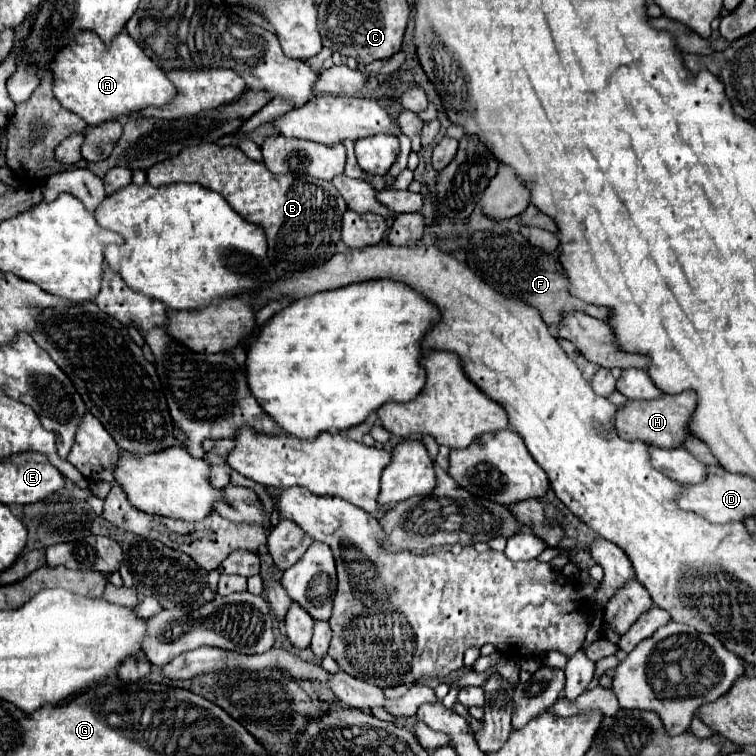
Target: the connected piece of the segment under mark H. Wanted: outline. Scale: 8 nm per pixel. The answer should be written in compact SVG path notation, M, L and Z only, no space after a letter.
M684 391L680 395L660 395L658 399L652 401L626 401L626 405L622 405L616 411L612 423L622 439L638 439L650 445L662 445L664 449L682 447L682 441L688 437L686 423L694 413L694 407L696 407L694 391Z

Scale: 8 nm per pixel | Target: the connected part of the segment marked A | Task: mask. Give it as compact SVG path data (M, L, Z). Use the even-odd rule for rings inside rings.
M76 31L70 45L60 49L52 59L50 71L54 75L56 99L88 125L122 119L150 105L160 107L176 95L176 89L166 73L150 61L150 57L146 57L126 31L118 33L110 45L106 45L96 33Z

